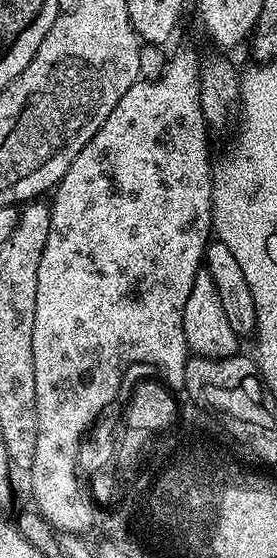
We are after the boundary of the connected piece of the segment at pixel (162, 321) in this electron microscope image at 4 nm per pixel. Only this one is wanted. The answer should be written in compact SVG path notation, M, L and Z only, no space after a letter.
M189 47L175 50L166 59L163 72L154 80L135 82L121 100L117 108L109 112L105 124L77 152L73 164L65 176L54 187L55 199L50 199L51 223L49 240L45 240L45 252L41 252L41 265L37 268L37 308L33 312L33 376L37 380L37 456L29 471L31 477L31 494L35 497L34 509L46 520L49 526L67 536L83 536L95 522L96 503L92 493L80 477L81 451L91 428L112 404L119 394L119 385L123 382L123 373L130 366L144 362L147 366L159 369L158 377L163 380L185 376L185 364L189 357L185 328L183 327L183 309L189 292L193 292L193 280L201 273L205 262L207 243L213 234L211 221L211 187L213 185L213 161L211 150L207 147L209 127L203 119L199 103L199 64L200 55L195 55Z

